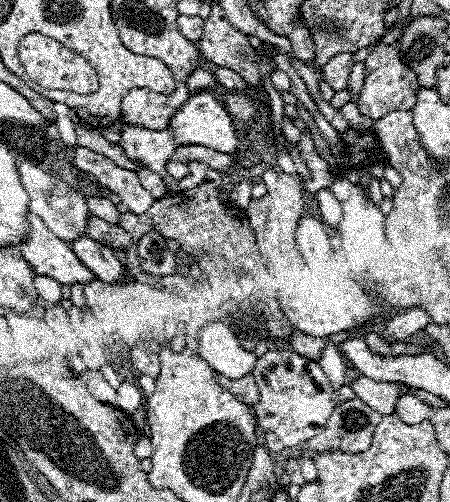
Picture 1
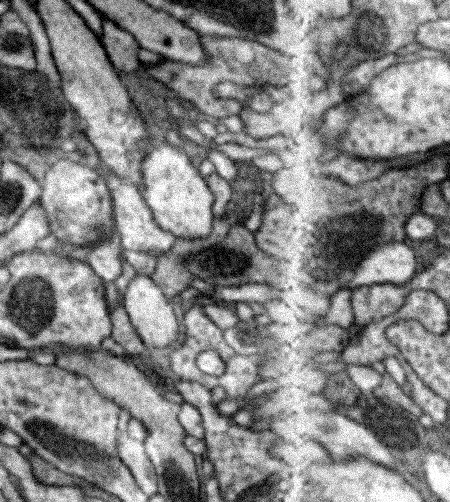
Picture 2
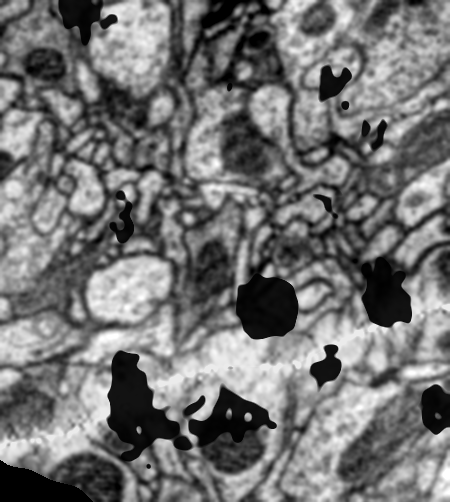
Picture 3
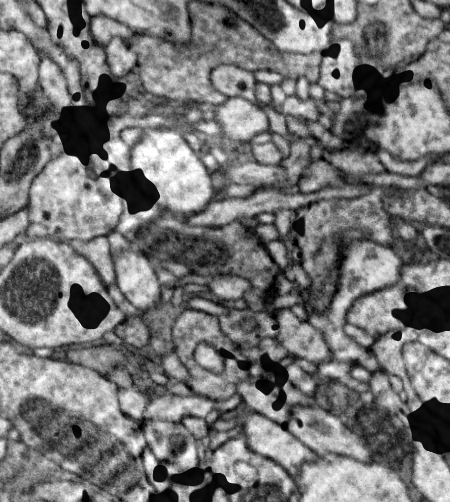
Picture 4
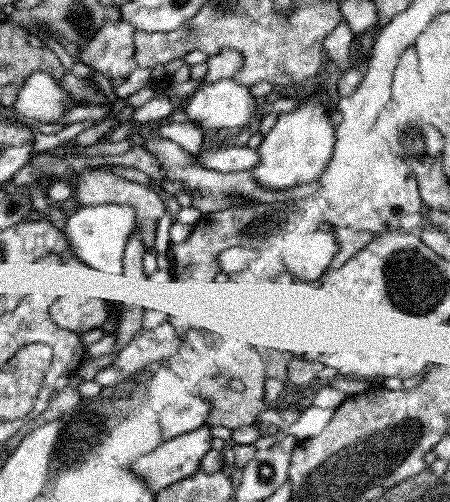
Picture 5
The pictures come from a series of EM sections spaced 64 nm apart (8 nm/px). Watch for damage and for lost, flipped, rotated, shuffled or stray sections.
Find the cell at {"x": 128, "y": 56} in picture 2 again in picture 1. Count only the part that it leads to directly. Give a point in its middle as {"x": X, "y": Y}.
{"x": 397, "y": 330}

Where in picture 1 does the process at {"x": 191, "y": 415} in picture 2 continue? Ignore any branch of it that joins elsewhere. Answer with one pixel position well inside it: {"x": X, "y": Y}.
{"x": 55, "y": 316}

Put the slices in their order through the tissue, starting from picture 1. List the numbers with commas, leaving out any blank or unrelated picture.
1, 5, 4, 3, 2

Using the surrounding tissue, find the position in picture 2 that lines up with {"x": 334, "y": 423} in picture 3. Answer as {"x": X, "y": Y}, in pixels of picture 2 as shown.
{"x": 76, "y": 399}

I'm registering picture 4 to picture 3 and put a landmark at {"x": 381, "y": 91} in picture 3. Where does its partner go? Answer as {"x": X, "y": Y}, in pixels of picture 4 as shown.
{"x": 425, "y": 376}

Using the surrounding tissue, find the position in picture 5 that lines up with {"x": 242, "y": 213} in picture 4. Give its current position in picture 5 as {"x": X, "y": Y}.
{"x": 216, "y": 197}

